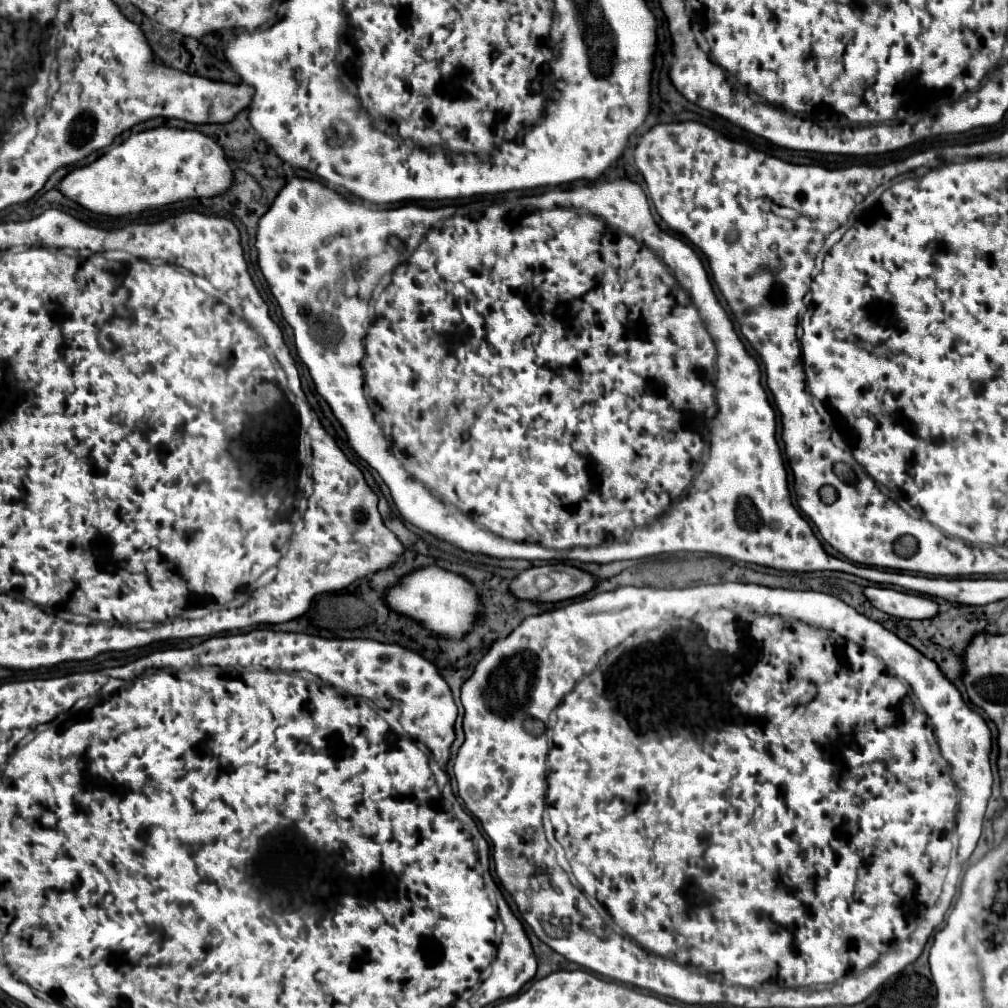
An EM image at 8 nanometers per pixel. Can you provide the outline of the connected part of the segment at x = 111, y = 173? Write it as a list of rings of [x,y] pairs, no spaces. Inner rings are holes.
[[[153,128],[129,136],[93,164],[69,172],[59,190],[77,204],[109,216],[135,214],[185,198],[217,196],[231,186],[233,174],[223,150],[197,130]]]

